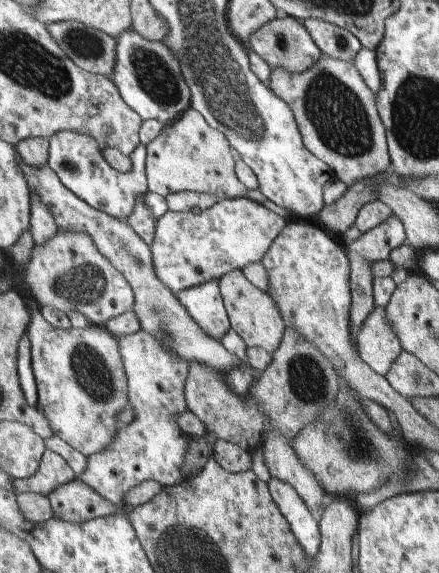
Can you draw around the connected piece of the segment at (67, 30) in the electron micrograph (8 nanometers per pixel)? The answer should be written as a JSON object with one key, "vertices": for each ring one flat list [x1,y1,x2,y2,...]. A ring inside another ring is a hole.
{"vertices":[[74,21,46,26,65,57,83,71,112,77,116,62,116,41,106,33]]}

